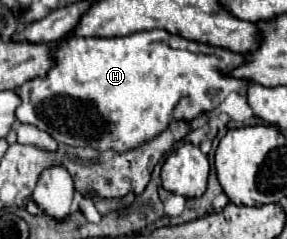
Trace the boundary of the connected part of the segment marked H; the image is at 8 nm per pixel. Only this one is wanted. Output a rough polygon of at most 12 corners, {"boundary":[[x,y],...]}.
{"boundary":[[164,29],[72,37],[16,117],[126,153],[212,113],[246,55]]}

